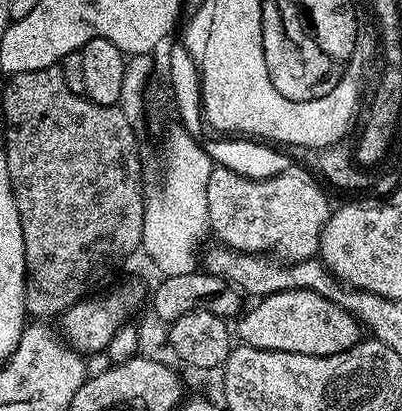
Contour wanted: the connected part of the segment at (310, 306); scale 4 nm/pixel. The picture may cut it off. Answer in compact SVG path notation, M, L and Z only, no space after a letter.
M307 289L298 291L284 291L260 296L253 308L246 310L236 320L235 335L242 344L255 349L268 351L282 351L283 353L303 353L304 355L334 355L351 349L355 344L362 342L363 328L354 319L351 313L343 310L338 303L333 303L327 297L319 297L319 293L311 293Z

